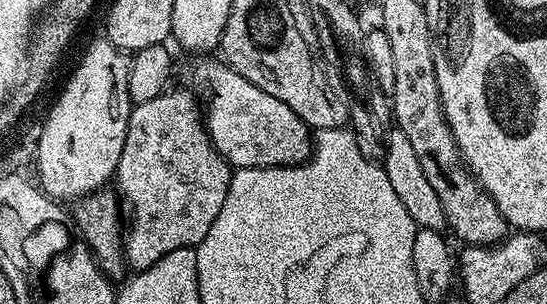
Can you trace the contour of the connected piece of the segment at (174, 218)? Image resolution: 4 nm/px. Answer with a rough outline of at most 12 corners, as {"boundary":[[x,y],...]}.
{"boundary":[[197,99],[129,112],[115,172],[134,272],[196,248],[233,176]]}

